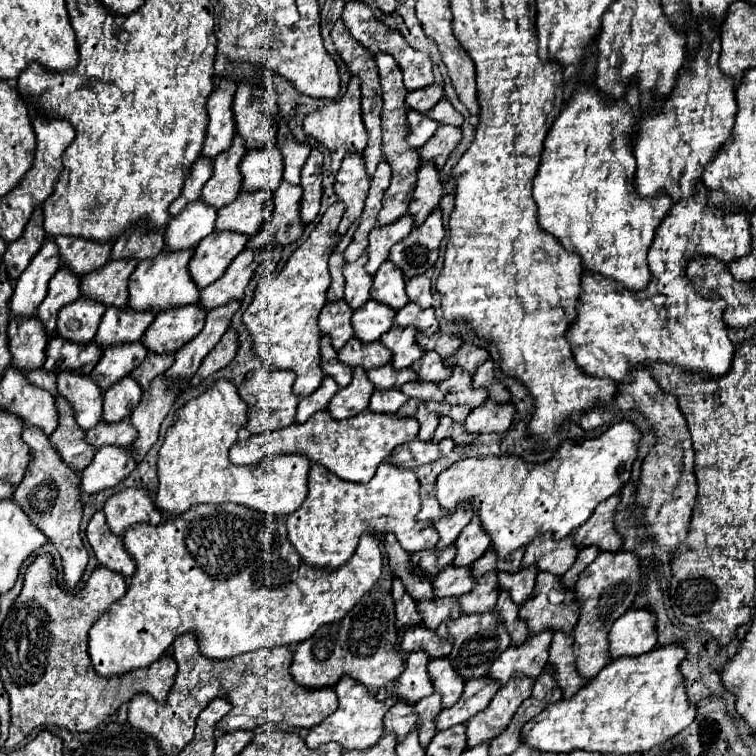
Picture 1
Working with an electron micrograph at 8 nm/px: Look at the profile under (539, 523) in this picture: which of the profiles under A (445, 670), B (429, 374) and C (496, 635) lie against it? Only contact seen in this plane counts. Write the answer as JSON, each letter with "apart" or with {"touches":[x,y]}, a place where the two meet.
{"A":"apart","B":"apart","C":"apart"}

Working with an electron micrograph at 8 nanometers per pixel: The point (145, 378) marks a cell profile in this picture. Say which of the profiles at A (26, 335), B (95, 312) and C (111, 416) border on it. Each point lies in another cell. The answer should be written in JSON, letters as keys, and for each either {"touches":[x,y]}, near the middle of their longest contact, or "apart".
{"A":"apart","B":"apart","C":{"touches":[136,382]}}

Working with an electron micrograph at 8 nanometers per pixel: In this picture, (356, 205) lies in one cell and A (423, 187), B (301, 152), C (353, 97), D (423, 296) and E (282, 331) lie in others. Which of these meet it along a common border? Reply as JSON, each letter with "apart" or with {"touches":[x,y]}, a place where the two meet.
{"A":"apart","B":"apart","C":{"touches":[344,157]},"D":"apart","E":{"touches":[341,218]}}

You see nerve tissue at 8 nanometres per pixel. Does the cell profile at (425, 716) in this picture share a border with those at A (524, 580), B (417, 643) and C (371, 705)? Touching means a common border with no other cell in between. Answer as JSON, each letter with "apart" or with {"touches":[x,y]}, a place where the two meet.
{"A":"apart","B":"apart","C":"apart"}

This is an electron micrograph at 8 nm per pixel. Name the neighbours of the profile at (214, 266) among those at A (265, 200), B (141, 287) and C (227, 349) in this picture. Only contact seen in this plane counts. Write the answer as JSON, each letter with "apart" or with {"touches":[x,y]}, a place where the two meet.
{"A":{"touches":[233,232]},"B":{"touches":[190,273]},"C":"apart"}

